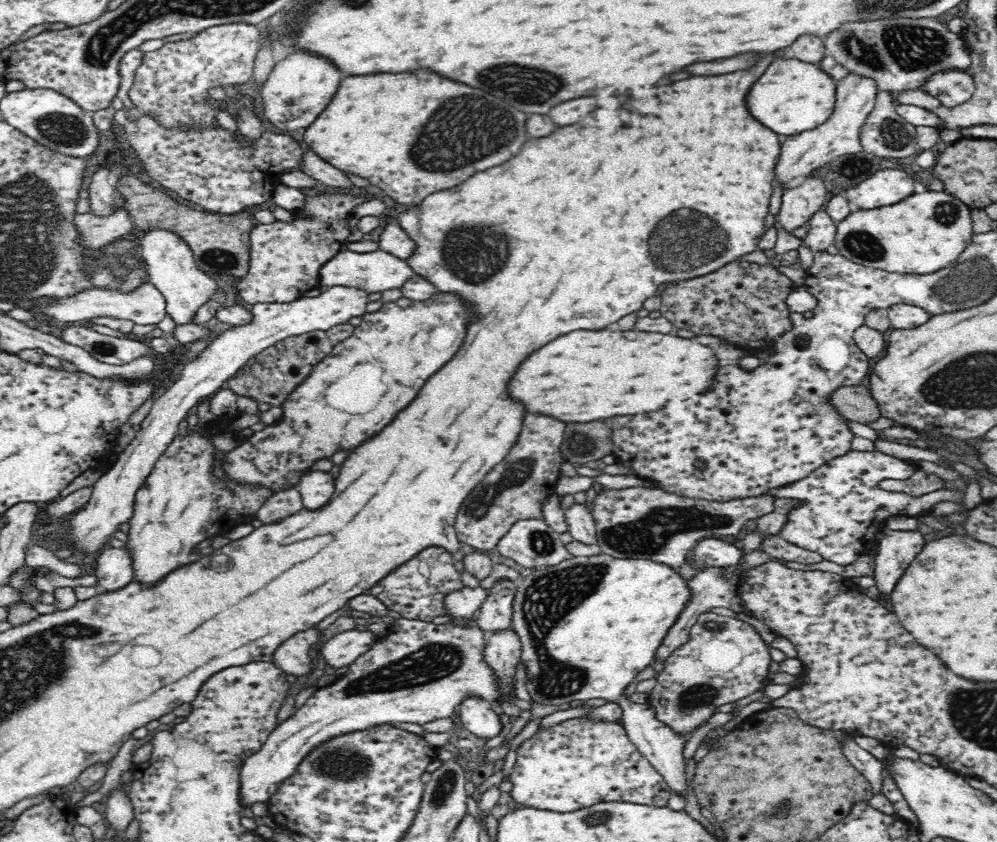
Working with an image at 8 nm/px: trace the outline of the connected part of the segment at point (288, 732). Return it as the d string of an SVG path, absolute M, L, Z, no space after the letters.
M401 617L390 626L390 631L382 642L372 646L366 654L362 654L354 663L348 665L347 672L333 684L328 684L307 698L306 704L296 708L296 712L282 721L270 733L259 752L250 756L240 771L240 792L238 814L245 816L252 804L265 804L277 794L278 789L301 765L306 756L337 736L349 735L351 732L363 731L370 727L378 727L395 722L413 722L424 725L438 718L448 718L464 694L474 694L486 700L496 701L499 691L497 680L492 669L484 663L480 650L481 636L477 626L463 631L463 628L448 624L434 624L418 620L407 620Z

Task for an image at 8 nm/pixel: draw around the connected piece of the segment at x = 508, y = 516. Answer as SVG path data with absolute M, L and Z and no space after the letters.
M534 412L526 414L526 428L522 428L522 436L518 438L518 442L510 449L506 458L498 463L464 499L455 522L455 531L460 543L466 542L478 550L490 550L498 544L516 520L542 518L542 502L546 500L546 496L555 492L556 483L561 478L560 464L565 461L561 453L564 426L566 426L564 422L550 416Z

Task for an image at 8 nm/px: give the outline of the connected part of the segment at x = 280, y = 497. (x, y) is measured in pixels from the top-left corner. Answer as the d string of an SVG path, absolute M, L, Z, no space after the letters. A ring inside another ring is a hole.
M288 487L285 491L271 494L266 498L266 502L260 506L253 517L270 524L270 522L288 518L300 510L302 510L302 495L300 495L299 489Z

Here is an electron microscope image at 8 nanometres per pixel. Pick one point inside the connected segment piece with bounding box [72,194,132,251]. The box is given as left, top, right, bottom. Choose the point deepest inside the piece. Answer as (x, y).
(93, 232)

